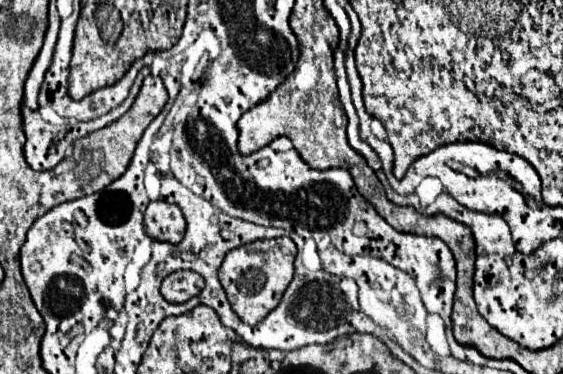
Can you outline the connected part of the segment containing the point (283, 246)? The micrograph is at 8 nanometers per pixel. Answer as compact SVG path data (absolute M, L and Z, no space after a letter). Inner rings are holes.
M273 238L273 240L255 240L249 244L243 244L239 248L233 248L221 268L219 268L219 280L227 292L227 300L233 308L233 312L245 322L259 322L263 320L273 308L277 308L285 288L289 286L293 278L293 260L295 260L297 248L291 238Z

